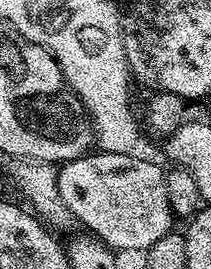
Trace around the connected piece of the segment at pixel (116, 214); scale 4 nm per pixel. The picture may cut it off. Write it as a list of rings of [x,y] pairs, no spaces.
[[[88,152],[82,158],[58,167],[57,188],[72,219],[84,226],[100,242],[116,252],[145,252],[161,236],[172,233],[173,215],[165,192],[167,175],[164,167],[146,162],[134,154],[117,155]]]

